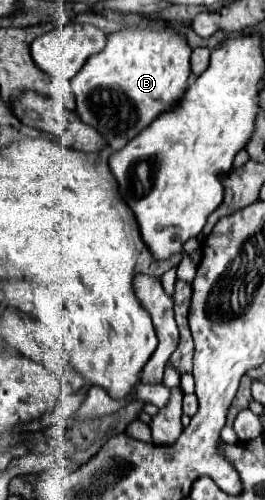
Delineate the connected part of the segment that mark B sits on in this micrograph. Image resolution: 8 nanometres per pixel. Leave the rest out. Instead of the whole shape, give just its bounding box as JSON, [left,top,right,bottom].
[72,27,192,141]

